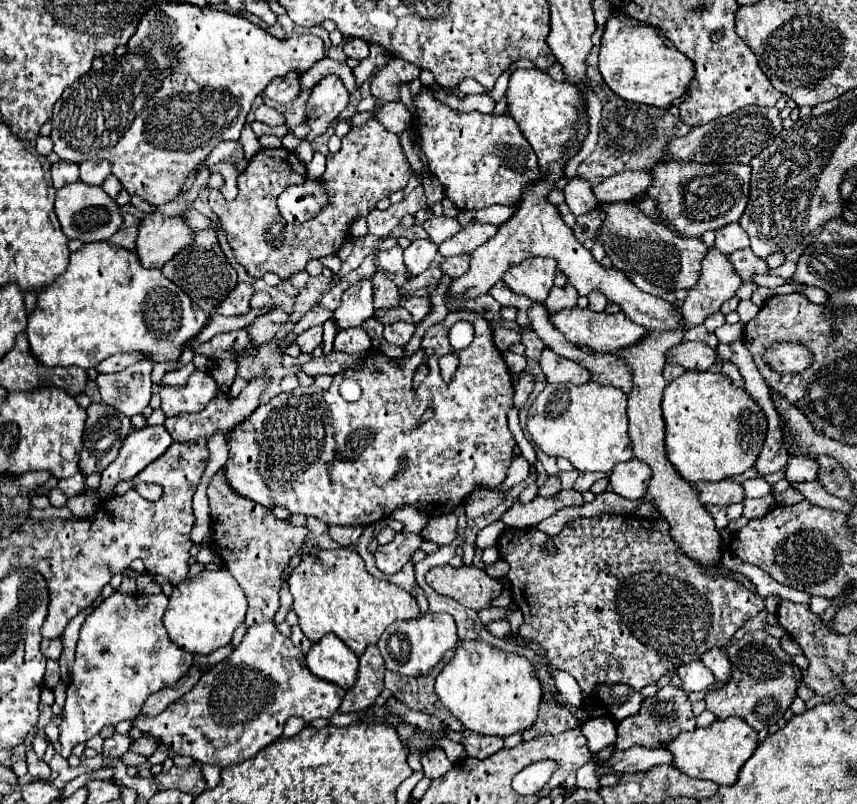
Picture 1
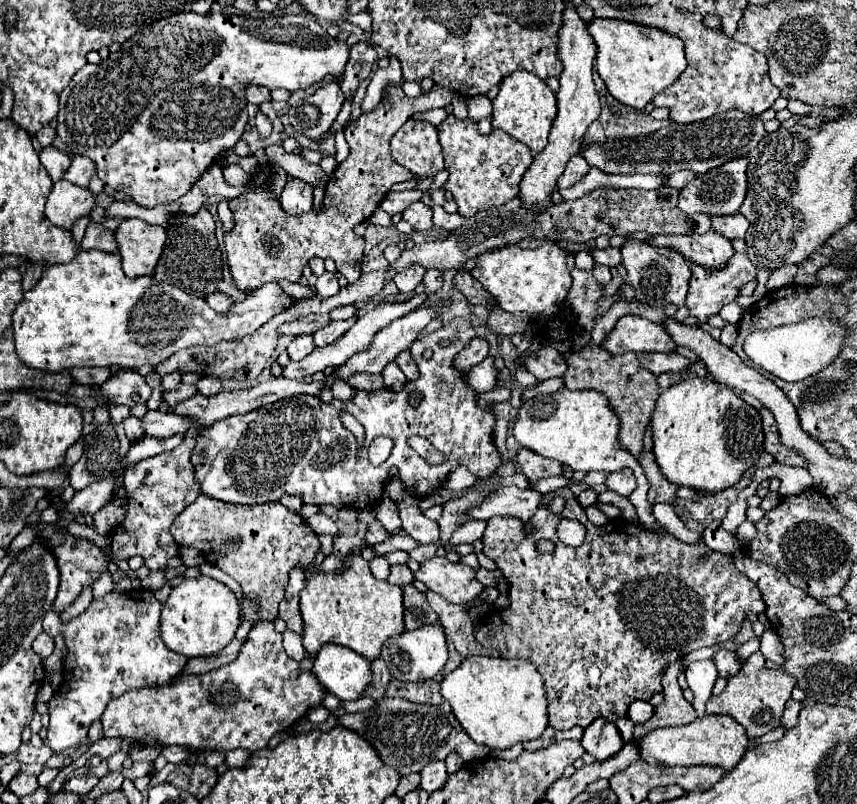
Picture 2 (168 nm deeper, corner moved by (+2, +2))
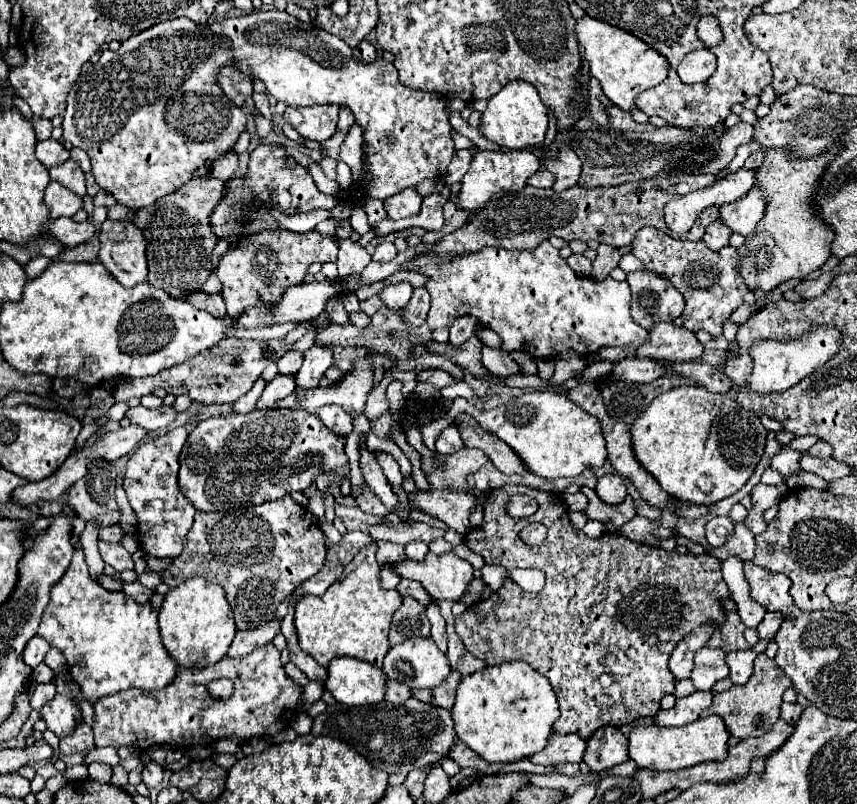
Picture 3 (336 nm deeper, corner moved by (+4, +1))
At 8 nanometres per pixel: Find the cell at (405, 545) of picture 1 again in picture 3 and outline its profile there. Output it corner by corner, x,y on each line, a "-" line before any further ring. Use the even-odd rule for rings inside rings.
401,578
397,590
399,590
401,596
413,596
413,598
419,600
421,604
429,604
429,600
431,600
431,596
425,592
425,588
423,588
419,582
409,580
409,578

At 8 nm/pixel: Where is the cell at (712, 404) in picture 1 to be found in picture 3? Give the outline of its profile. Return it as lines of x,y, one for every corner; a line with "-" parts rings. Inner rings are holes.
683,384
657,396
633,422
633,450
669,496
703,506
743,488
763,456
767,434
759,416
731,396

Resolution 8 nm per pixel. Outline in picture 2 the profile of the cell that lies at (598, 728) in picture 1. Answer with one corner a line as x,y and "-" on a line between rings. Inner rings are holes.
595,719
585,729
585,735
581,739
581,745
597,761
605,761
605,759
613,757
615,753
619,753
625,743
623,743
621,733
615,727
615,723
609,723
605,719

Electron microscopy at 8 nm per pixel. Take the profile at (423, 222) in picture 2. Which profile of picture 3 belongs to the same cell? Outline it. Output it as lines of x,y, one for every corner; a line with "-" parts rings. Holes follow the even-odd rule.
405,188
403,192
397,192
395,196
391,196
391,200
385,200
387,216
393,220
417,216
421,212
421,200
423,198
413,188

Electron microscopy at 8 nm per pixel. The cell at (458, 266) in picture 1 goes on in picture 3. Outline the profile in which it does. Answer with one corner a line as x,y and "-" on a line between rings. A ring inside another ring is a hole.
419,286
413,290
413,296
409,300
409,304
405,306
405,320
411,328
417,328
419,324
423,324
427,320
427,312
429,312
429,294
425,286

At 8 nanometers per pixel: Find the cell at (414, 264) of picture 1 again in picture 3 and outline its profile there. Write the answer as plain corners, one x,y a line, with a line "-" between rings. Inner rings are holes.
397,282
389,284
379,292
379,298
389,306
389,308
405,308
409,298
413,294
413,286
407,282

